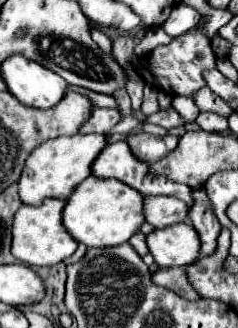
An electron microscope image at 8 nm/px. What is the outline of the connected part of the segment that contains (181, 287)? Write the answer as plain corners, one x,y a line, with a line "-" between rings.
158,269
152,273
152,281
174,293
180,293
180,297
184,297
184,299
190,299
190,301
200,299
196,289
190,285
184,269

